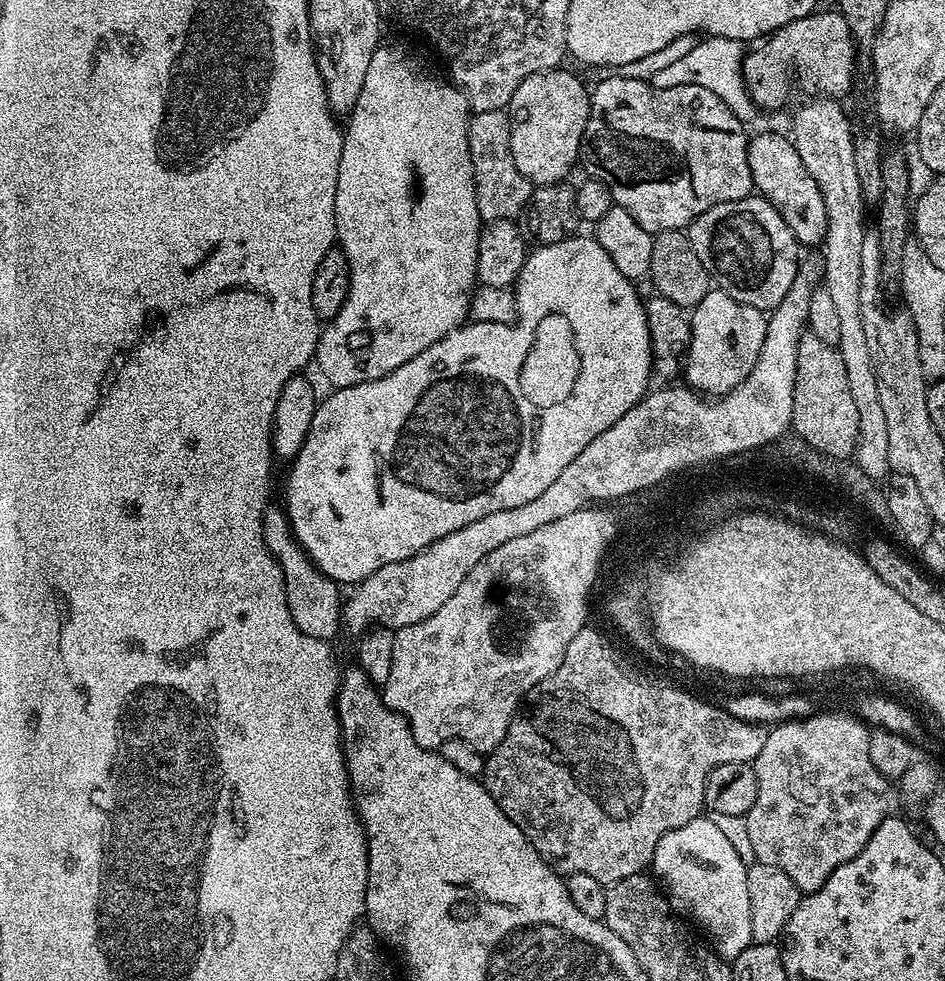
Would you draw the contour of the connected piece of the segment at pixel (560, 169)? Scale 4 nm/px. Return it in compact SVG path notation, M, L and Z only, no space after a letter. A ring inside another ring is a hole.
M563 67L552 68L549 72L535 72L526 77L522 86L514 90L514 98L510 98L506 109L510 118L510 150L514 154L514 166L522 170L522 174L534 186L542 184L558 184L572 167L577 167L580 159L580 143L588 121L590 92L572 72L564 72Z

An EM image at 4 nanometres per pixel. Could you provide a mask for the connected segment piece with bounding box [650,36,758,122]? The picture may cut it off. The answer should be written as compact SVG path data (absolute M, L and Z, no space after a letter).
M709 36L701 39L699 44L684 55L678 62L671 66L665 66L654 74L650 83L655 88L669 88L670 86L706 86L710 94L718 94L726 106L730 106L739 120L751 122L758 112L757 105L752 102L752 95L748 93L748 87L744 85L744 57L746 48L739 40L722 38L721 36Z

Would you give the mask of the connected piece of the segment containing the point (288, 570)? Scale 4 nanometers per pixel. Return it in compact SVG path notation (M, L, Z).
M269 507L264 513L264 541L268 552L278 562L284 575L286 586L286 602L290 606L290 620L302 630L302 634L332 638L336 631L342 628L342 592L341 585L322 574L312 564L312 559L292 534L288 525L288 517L283 507Z

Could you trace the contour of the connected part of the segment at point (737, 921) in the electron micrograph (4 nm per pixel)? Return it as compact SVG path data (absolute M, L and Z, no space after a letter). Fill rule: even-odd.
M704 814L695 816L690 822L686 822L686 826L678 826L678 830L662 834L654 850L650 872L658 881L668 903L671 904L672 911L695 925L701 933L704 931L709 936L707 939L714 951L723 960L731 962L738 958L738 954L742 954L742 950L746 950L752 944L748 865L742 862L742 858L738 858L738 850L734 850L734 845L726 838L726 834L718 830L715 819L707 820L706 817L708 816Z

